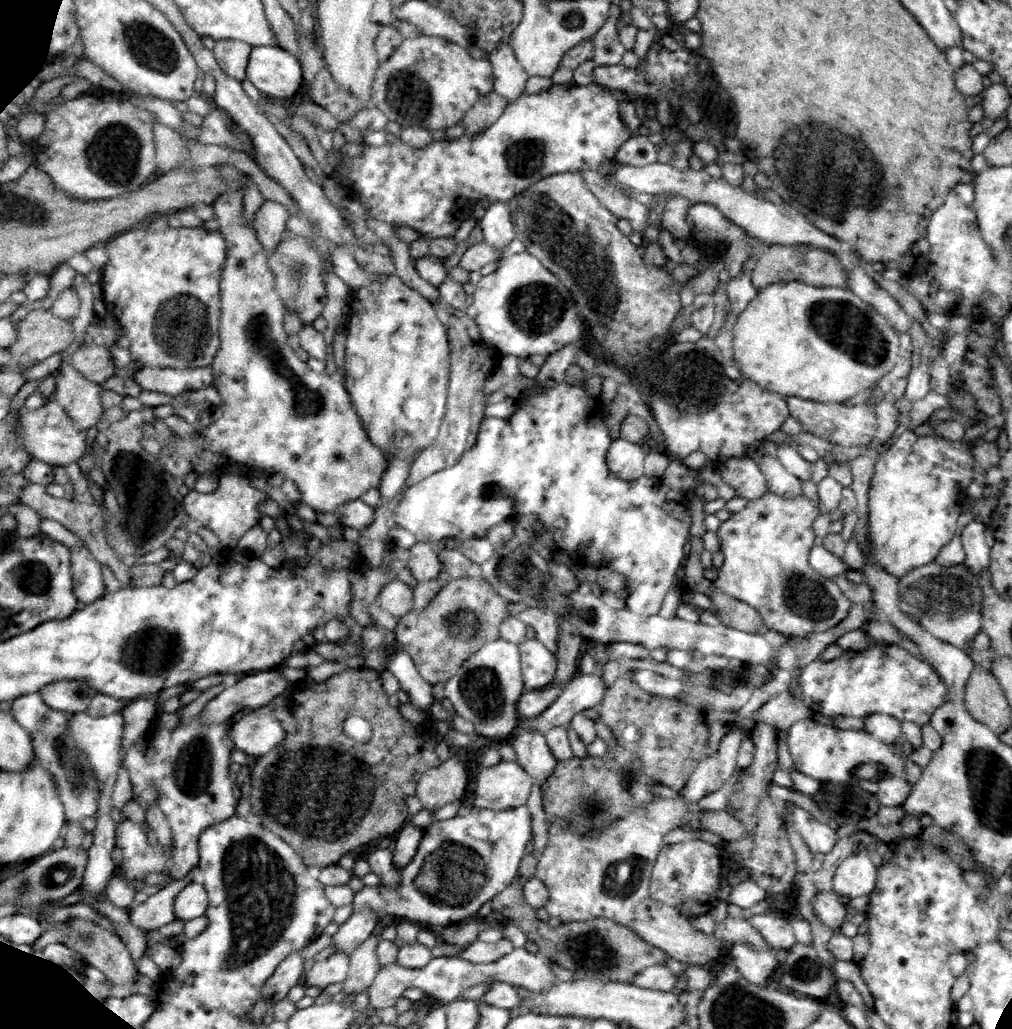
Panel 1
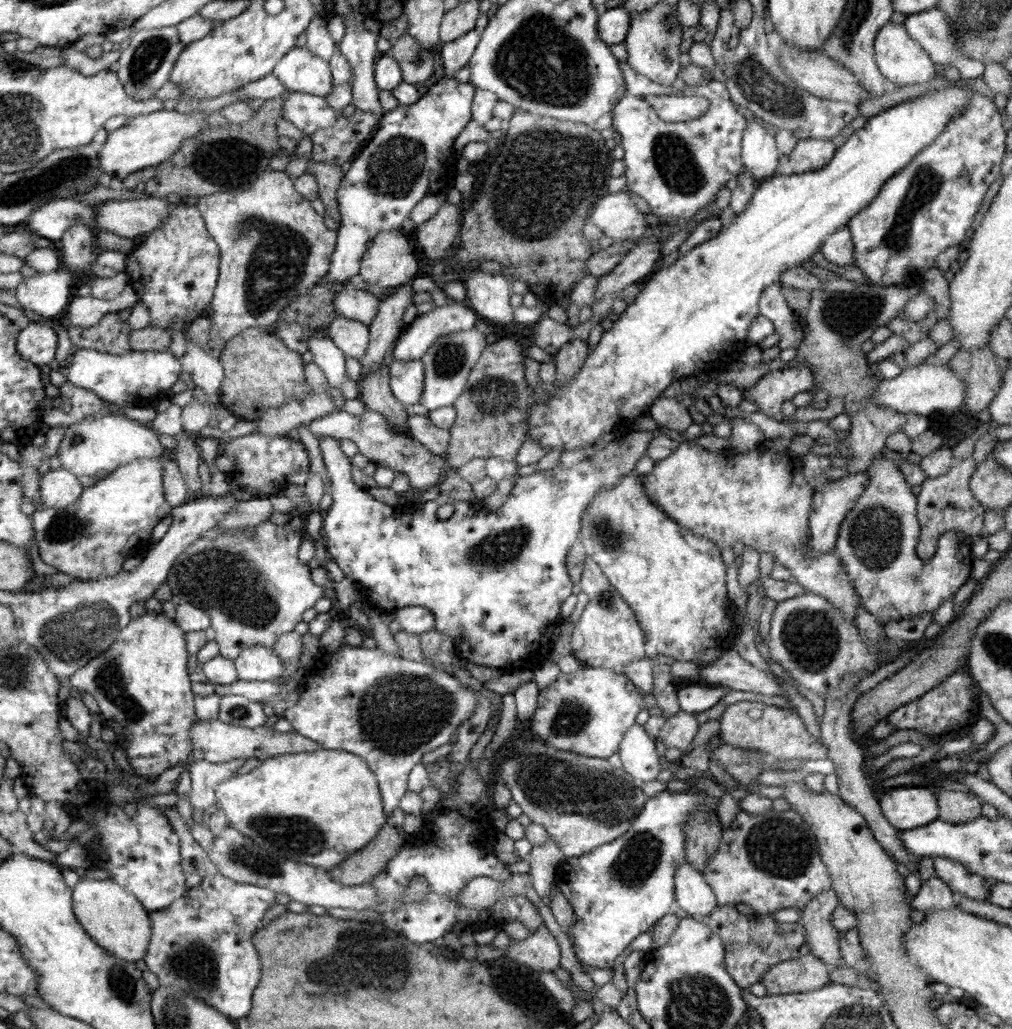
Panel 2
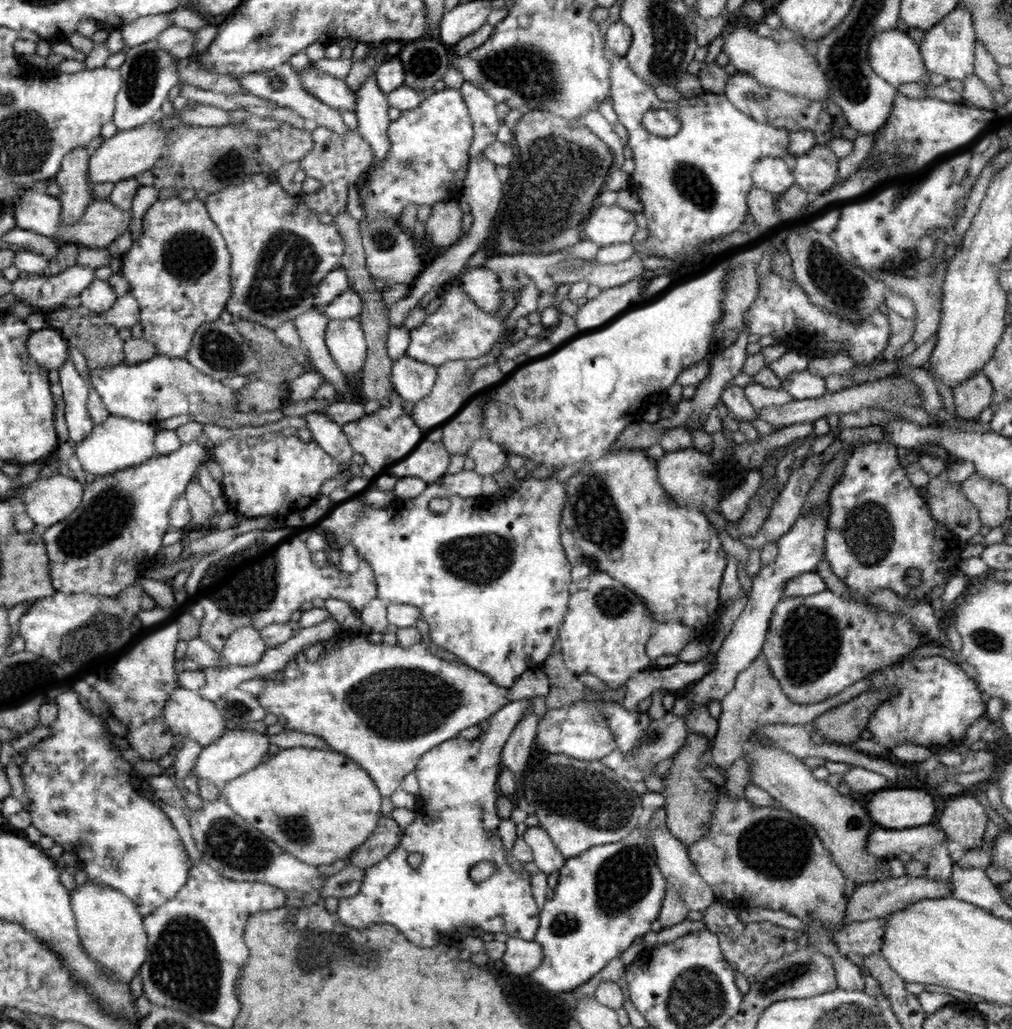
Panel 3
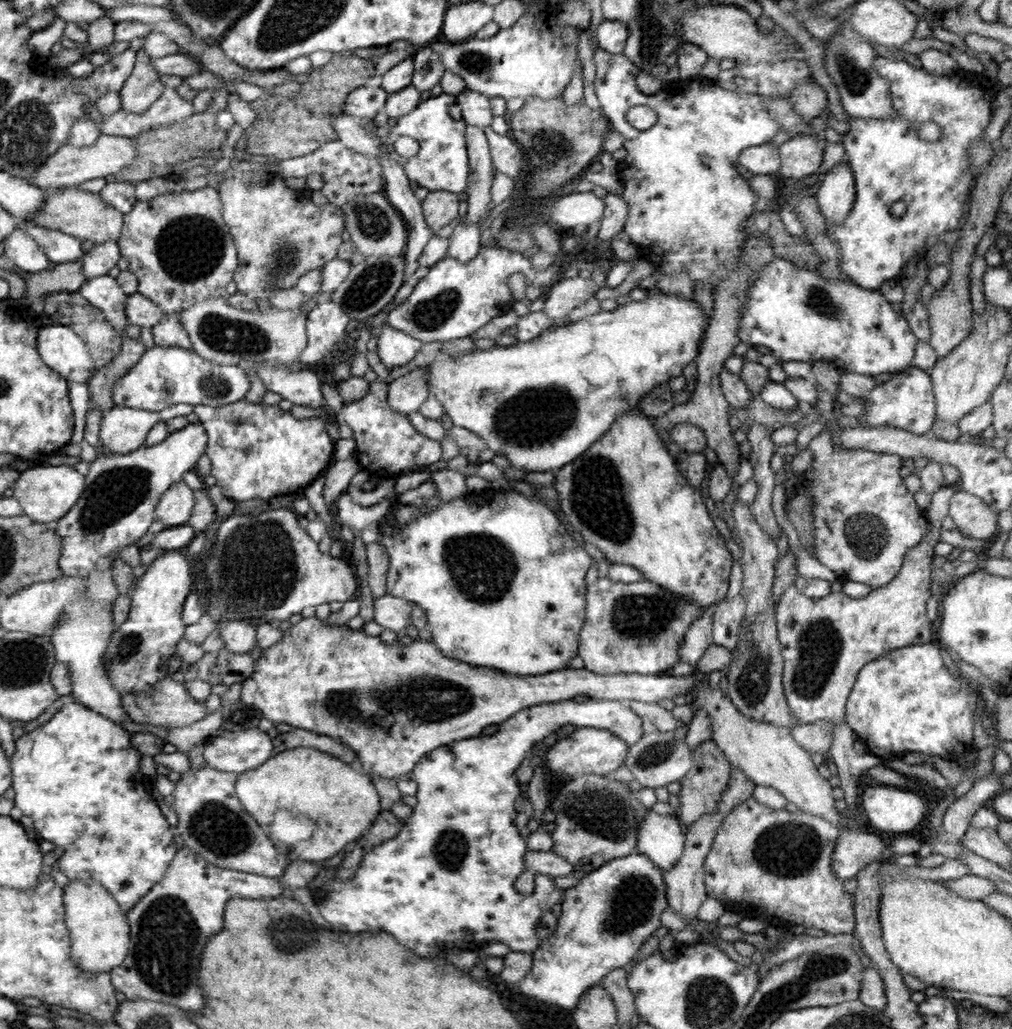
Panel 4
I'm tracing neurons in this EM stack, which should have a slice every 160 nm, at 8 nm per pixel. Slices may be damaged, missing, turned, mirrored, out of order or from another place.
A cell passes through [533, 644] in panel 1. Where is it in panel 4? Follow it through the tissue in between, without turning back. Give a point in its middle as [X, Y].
[397, 350]

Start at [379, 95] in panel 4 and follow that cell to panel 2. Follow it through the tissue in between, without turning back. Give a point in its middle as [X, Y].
[302, 72]

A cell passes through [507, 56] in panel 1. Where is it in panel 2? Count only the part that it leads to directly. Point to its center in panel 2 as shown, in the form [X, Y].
[693, 895]

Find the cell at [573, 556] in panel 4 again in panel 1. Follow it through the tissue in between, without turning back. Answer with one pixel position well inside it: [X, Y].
[547, 460]

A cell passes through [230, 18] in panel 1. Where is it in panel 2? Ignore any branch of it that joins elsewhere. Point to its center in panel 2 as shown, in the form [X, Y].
[997, 849]

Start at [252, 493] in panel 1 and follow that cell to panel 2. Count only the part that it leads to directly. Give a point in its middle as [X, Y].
[776, 387]

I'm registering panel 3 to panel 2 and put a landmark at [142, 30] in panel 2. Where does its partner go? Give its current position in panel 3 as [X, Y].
[143, 32]

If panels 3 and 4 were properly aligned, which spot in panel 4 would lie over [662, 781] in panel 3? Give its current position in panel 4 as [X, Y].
[679, 788]

